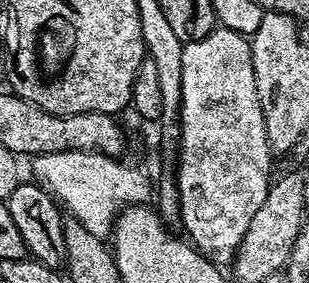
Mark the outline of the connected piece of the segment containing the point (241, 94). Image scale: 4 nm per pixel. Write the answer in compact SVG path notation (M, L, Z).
M221 26L215 27L204 38L200 38L191 44L183 44L184 50L184 66L182 67L182 114L180 123L180 138L178 139L178 147L176 155L178 155L178 172L176 171L176 179L178 181L178 197L180 198L180 217L181 227L186 227L185 235L188 237L189 243L193 244L203 256L208 256L213 264L226 266L233 261L240 242L244 238L244 234L248 234L248 226L252 226L252 218L256 214L256 210L260 210L260 205L264 202L264 198L268 194L272 183L272 175L270 176L270 159L272 153L270 143L266 137L264 130L264 114L260 106L260 98L256 94L256 74L252 70L252 50L250 49L249 39L240 34L236 34L232 30Z

